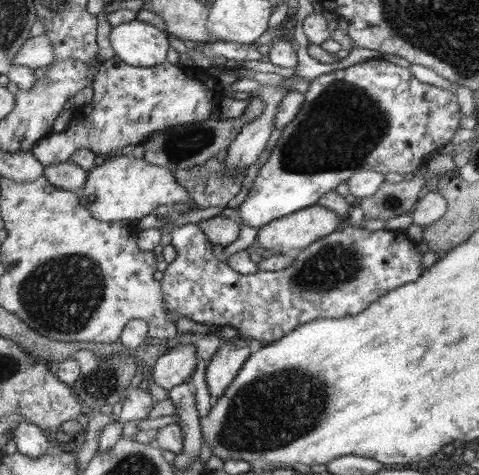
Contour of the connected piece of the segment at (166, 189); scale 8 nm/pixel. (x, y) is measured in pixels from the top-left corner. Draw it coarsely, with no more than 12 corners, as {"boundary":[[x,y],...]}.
{"boundary":[[119,152],[80,195],[106,222],[193,202],[172,170]]}

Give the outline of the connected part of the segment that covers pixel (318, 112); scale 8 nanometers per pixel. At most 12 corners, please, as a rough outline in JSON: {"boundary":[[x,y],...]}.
{"boundary":[[383,58],[311,80],[248,197],[264,227],[452,140],[455,92]]}

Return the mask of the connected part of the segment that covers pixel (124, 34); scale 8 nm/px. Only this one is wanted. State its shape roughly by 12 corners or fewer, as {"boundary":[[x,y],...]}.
{"boundary":[[135,19],[112,27],[120,60],[140,68],[166,62],[164,31]]}

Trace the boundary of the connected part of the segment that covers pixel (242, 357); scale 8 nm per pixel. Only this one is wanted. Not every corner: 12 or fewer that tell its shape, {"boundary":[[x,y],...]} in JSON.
{"boundary":[[240,336],[222,343],[205,369],[212,402],[252,351]]}

